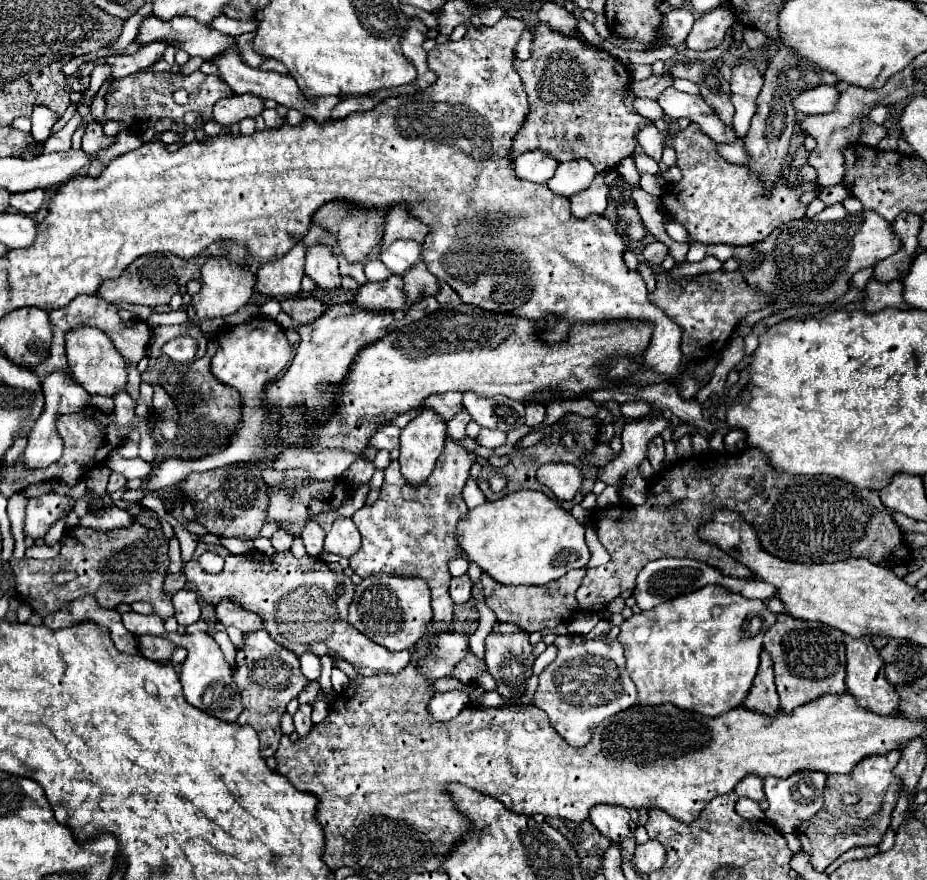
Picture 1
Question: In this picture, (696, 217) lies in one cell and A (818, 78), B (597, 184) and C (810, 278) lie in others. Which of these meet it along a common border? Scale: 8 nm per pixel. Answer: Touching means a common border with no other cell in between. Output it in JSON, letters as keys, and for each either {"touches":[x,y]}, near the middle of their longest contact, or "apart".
{"A":{"touches":[762,179]},"B":"apart","C":{"touches":[771,232]}}

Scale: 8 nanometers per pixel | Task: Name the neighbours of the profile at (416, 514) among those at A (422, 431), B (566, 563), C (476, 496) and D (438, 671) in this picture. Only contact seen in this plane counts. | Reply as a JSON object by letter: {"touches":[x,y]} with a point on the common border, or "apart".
{"A":{"touches":[428,473]},"B":{"touches":[456,537]},"C":{"touches":[461,495]},"D":{"touches":[444,632]}}

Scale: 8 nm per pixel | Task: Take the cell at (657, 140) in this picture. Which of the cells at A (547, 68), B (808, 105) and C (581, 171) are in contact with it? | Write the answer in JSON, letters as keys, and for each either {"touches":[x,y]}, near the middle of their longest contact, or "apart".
{"A":{"touches":[640,131]},"B":"apart","C":"apart"}

